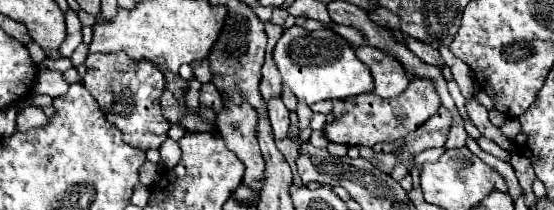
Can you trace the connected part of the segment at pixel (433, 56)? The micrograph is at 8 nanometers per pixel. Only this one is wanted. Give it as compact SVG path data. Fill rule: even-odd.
M404 36L404 40L406 40L408 48L410 48L420 60L424 60L426 64L432 64L432 66L438 66L438 68L444 68L444 66L446 66L444 60L442 60L442 56L440 56L440 52L434 50L432 46L422 44L422 42L418 42L418 40L412 40L412 38L406 38L406 36Z

